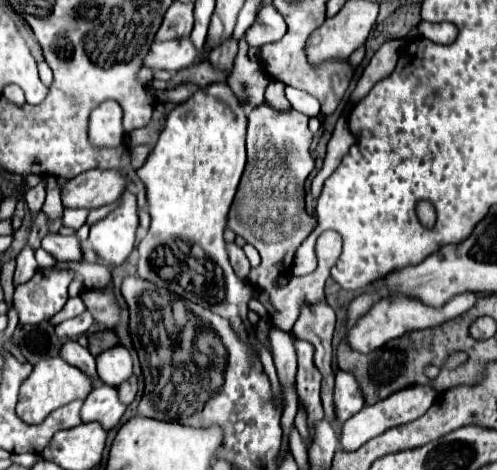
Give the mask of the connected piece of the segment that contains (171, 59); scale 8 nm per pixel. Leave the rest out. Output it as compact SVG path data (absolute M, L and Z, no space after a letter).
M189 38L181 40L167 40L167 42L153 42L143 66L151 70L167 70L167 72L179 72L187 66L191 66L197 58L197 50L193 48Z

